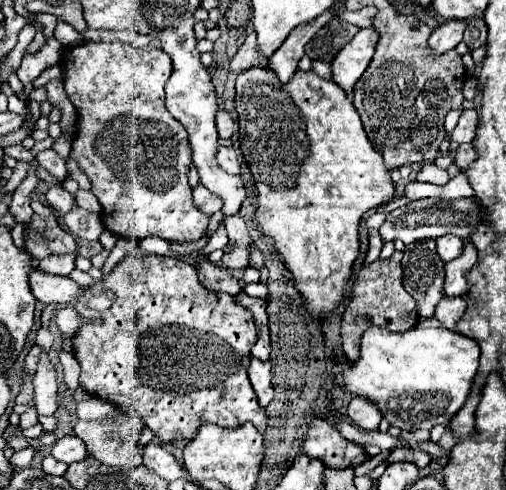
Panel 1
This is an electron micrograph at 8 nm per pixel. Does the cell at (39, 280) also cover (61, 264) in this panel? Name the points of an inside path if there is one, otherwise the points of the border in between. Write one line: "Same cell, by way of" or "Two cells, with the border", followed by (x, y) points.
Two cells, with the border (35, 264), (42, 271), (46, 271), (46, 273), (51, 273), (52, 275), (70, 276)

